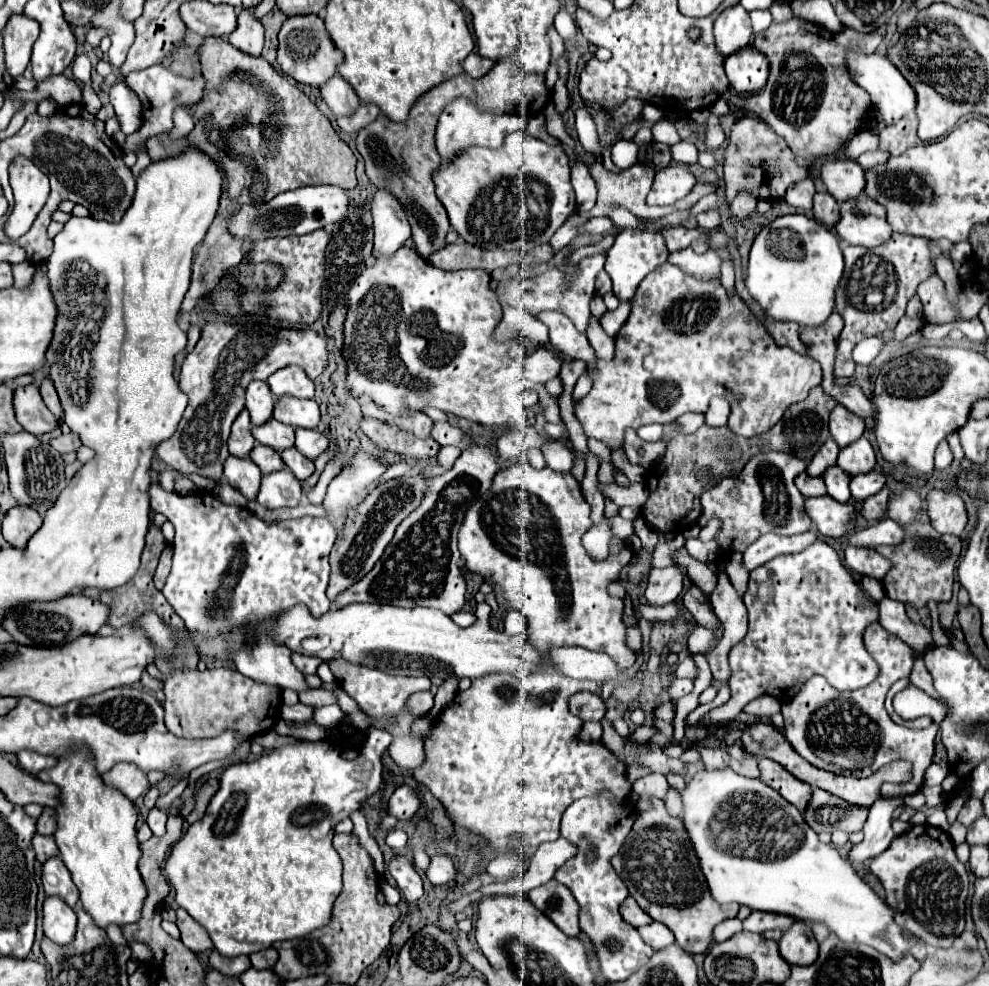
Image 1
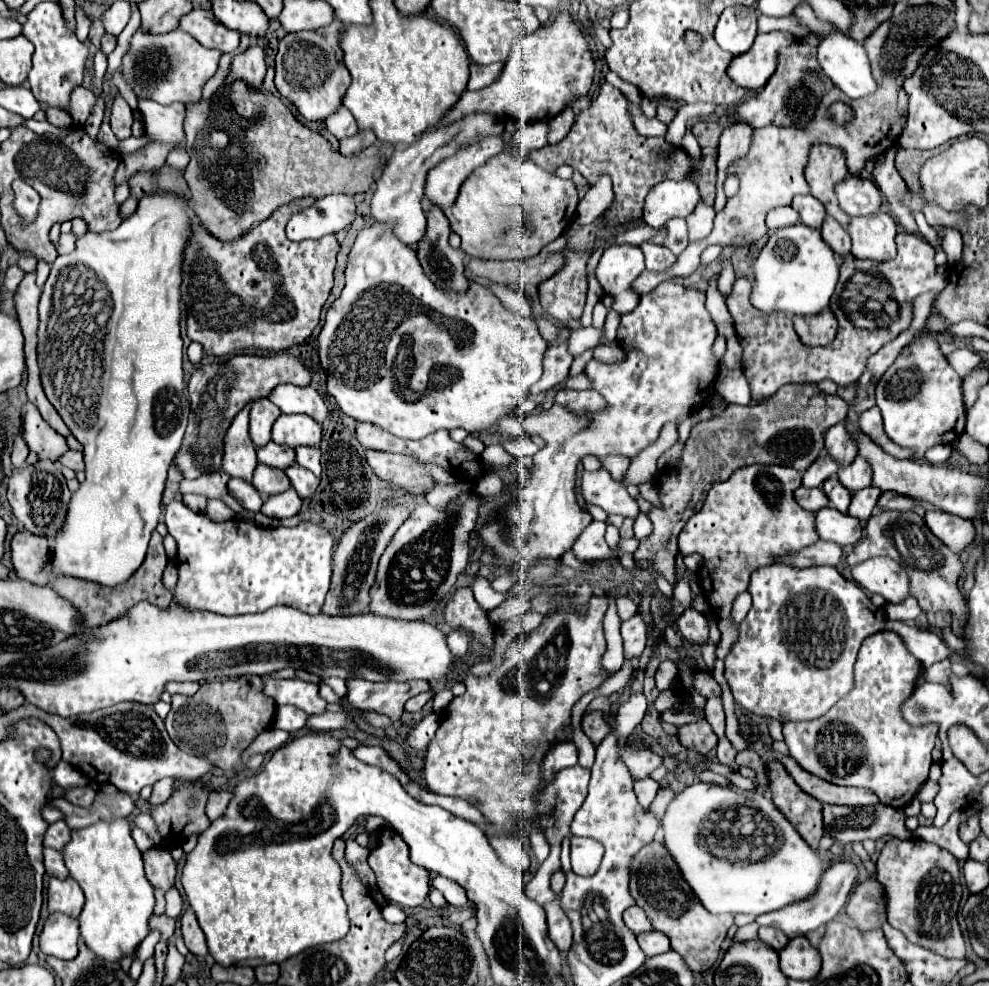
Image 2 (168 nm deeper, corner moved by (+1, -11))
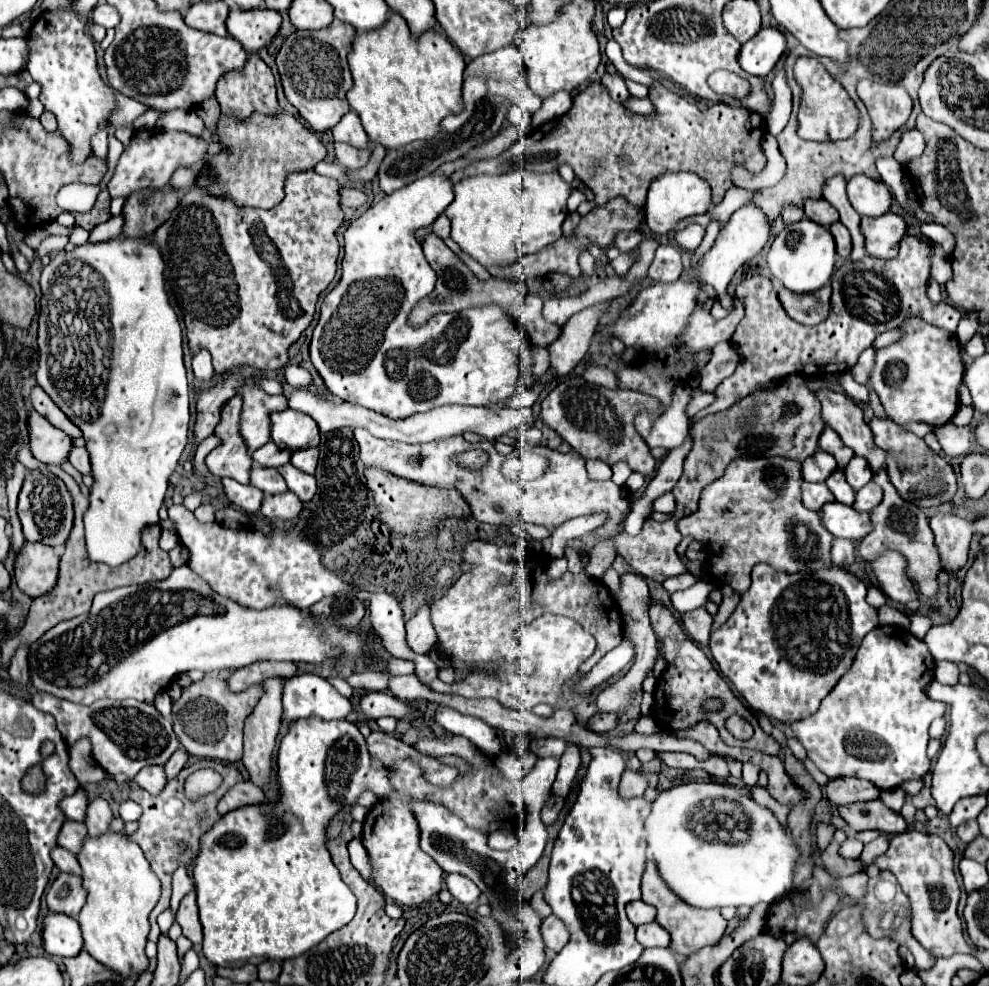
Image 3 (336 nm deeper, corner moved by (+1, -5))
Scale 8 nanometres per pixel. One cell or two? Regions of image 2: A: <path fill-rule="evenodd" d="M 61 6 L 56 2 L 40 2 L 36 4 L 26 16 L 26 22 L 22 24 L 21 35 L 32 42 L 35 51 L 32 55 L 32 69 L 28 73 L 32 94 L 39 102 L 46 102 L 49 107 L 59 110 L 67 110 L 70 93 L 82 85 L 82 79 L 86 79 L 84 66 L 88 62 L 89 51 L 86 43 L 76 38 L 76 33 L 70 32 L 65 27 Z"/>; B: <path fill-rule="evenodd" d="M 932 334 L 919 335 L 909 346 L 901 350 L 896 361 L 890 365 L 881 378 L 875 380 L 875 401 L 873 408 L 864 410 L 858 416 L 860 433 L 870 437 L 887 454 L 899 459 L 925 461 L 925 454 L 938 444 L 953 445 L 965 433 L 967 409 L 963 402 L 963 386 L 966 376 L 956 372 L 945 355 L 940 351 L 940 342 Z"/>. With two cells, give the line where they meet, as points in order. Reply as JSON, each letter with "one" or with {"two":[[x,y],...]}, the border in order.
{"A":"one","B":{"two":[[875,405],[880,411],[885,434],[899,447],[908,449],[912,454],[912,458]]}}

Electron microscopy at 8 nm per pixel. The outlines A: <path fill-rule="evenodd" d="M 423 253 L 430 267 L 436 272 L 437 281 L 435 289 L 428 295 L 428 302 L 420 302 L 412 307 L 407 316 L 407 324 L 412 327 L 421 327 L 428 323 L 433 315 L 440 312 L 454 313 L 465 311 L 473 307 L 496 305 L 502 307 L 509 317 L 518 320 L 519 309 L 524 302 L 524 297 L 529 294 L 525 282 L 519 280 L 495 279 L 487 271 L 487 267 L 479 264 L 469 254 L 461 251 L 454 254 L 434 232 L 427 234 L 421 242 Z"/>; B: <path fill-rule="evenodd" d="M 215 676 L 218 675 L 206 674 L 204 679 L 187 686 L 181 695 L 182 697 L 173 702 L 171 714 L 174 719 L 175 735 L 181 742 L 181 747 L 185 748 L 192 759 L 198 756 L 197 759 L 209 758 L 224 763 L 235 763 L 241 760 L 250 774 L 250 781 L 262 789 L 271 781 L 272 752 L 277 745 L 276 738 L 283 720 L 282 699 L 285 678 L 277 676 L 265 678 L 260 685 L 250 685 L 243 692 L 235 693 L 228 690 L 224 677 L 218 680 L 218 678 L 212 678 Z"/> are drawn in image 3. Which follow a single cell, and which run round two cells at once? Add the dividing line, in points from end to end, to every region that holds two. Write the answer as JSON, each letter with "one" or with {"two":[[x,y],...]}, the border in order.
{"A":{"two":[[457,254],[456,256],[480,279],[493,278]]},"B":{"two":[[260,685],[262,692],[259,700],[244,720],[241,759]]}}

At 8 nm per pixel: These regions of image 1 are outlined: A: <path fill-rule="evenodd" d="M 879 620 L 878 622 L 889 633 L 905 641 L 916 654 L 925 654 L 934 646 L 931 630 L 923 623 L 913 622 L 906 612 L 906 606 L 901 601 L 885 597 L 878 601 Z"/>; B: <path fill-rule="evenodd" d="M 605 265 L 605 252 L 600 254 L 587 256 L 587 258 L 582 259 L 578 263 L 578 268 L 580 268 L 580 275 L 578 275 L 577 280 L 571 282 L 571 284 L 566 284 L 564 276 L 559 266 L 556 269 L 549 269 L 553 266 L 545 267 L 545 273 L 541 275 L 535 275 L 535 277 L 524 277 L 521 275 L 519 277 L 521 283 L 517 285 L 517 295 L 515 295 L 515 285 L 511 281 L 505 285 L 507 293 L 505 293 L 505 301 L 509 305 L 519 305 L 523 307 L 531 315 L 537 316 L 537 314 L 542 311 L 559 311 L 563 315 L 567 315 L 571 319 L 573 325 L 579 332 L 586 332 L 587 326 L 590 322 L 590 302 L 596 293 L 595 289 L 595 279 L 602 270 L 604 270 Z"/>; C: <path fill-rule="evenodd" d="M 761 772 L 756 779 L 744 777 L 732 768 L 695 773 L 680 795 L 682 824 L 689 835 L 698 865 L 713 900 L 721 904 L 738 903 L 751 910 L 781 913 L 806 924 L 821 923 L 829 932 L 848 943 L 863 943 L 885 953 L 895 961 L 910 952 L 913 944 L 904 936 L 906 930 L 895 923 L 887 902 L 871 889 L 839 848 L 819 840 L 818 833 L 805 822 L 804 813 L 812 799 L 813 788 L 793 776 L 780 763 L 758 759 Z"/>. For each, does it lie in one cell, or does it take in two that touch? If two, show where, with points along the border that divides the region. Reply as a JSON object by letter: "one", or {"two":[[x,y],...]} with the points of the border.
{"A":"one","B":"one","C":{"two":[[757,778],[771,786],[803,814]]}}

